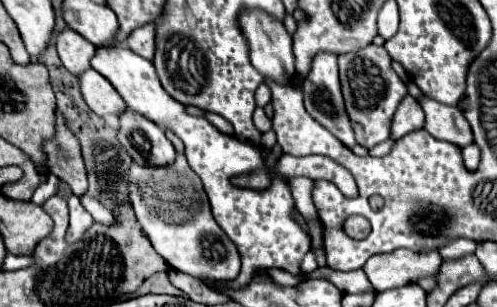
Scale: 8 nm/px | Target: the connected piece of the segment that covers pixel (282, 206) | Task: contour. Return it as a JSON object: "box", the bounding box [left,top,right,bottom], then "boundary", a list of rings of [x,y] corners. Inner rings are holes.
{"box":[90,43,358,289],"boundary":[[[122,43],[96,47],[96,55],[92,57],[90,65],[92,65],[92,69],[96,69],[100,75],[104,75],[114,85],[114,89],[120,93],[120,97],[126,101],[126,105],[132,111],[146,115],[158,127],[170,129],[182,139],[188,163],[204,183],[204,191],[208,193],[208,199],[212,205],[212,215],[214,215],[216,223],[232,239],[232,243],[236,245],[236,249],[242,257],[242,271],[240,271],[238,279],[222,281],[222,285],[226,285],[226,287],[236,287],[236,289],[244,287],[256,271],[268,269],[268,267],[278,267],[278,269],[290,271],[292,275],[300,275],[300,261],[310,251],[310,239],[298,227],[298,223],[292,219],[294,199],[292,199],[290,189],[284,179],[296,177],[296,175],[302,175],[308,179],[326,179],[326,181],[334,182],[346,197],[353,198],[358,195],[358,188],[352,175],[348,171],[344,171],[344,167],[340,167],[338,163],[334,163],[332,159],[322,157],[322,155],[308,155],[308,157],[282,155],[278,165],[274,169],[268,169],[260,155],[260,147],[244,143],[232,135],[220,133],[204,117],[188,115],[184,111],[184,105],[174,101],[164,91],[164,87],[160,85],[160,79],[154,71],[152,61],[136,55]],[[260,167],[268,169],[268,173],[272,175],[272,185],[266,191],[240,189],[230,183],[232,177],[250,173]]]}

